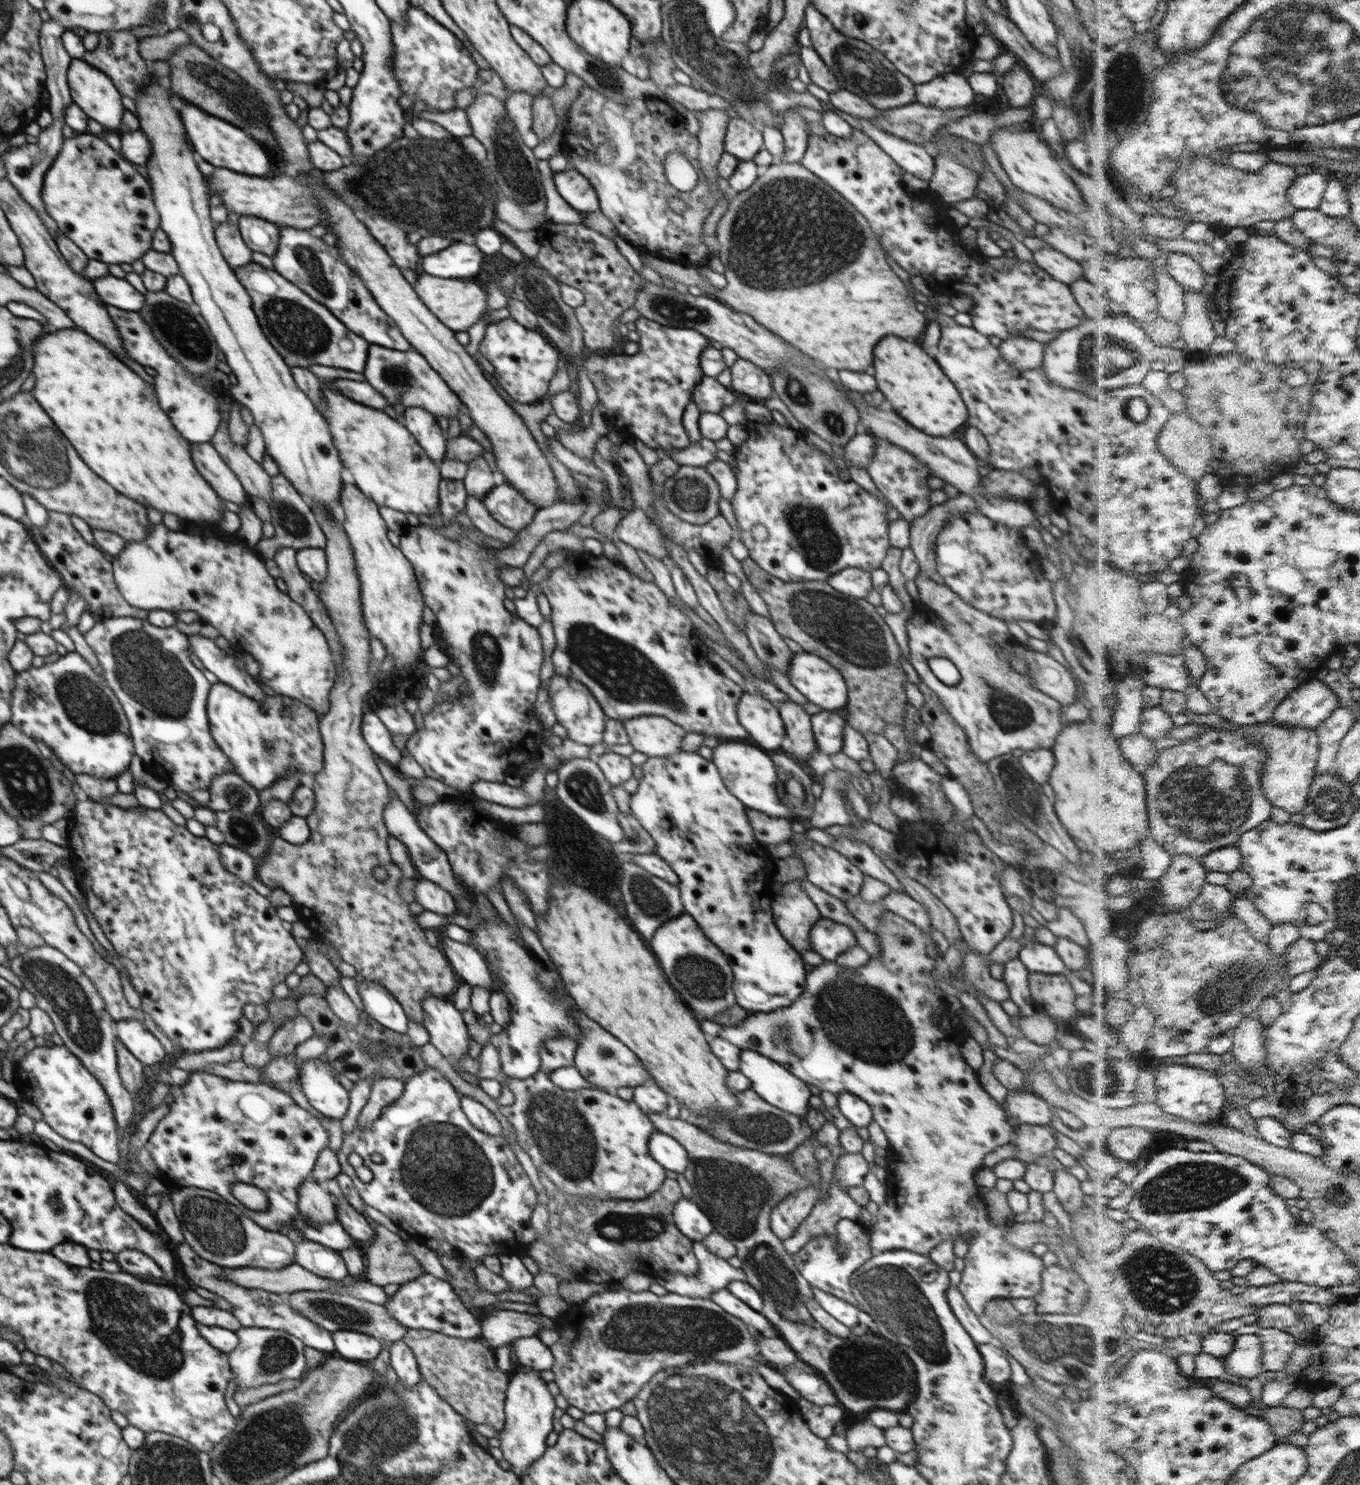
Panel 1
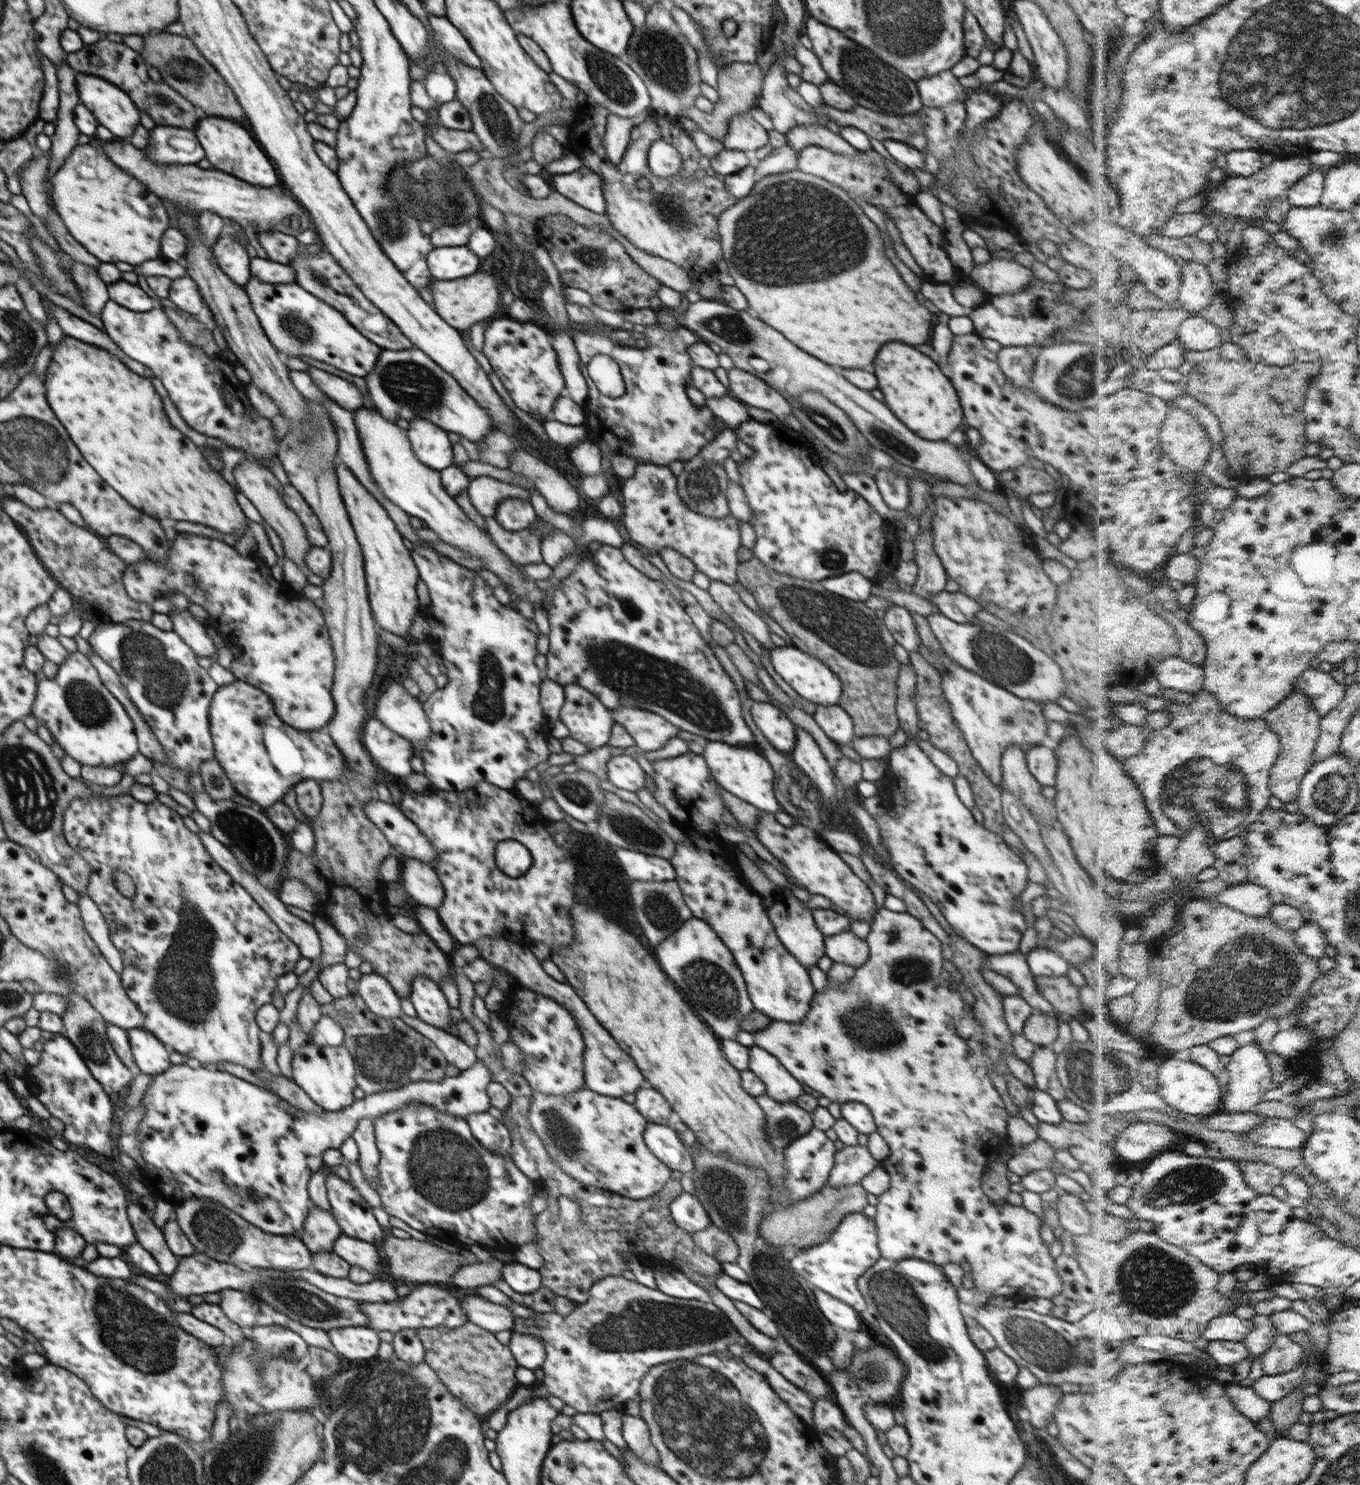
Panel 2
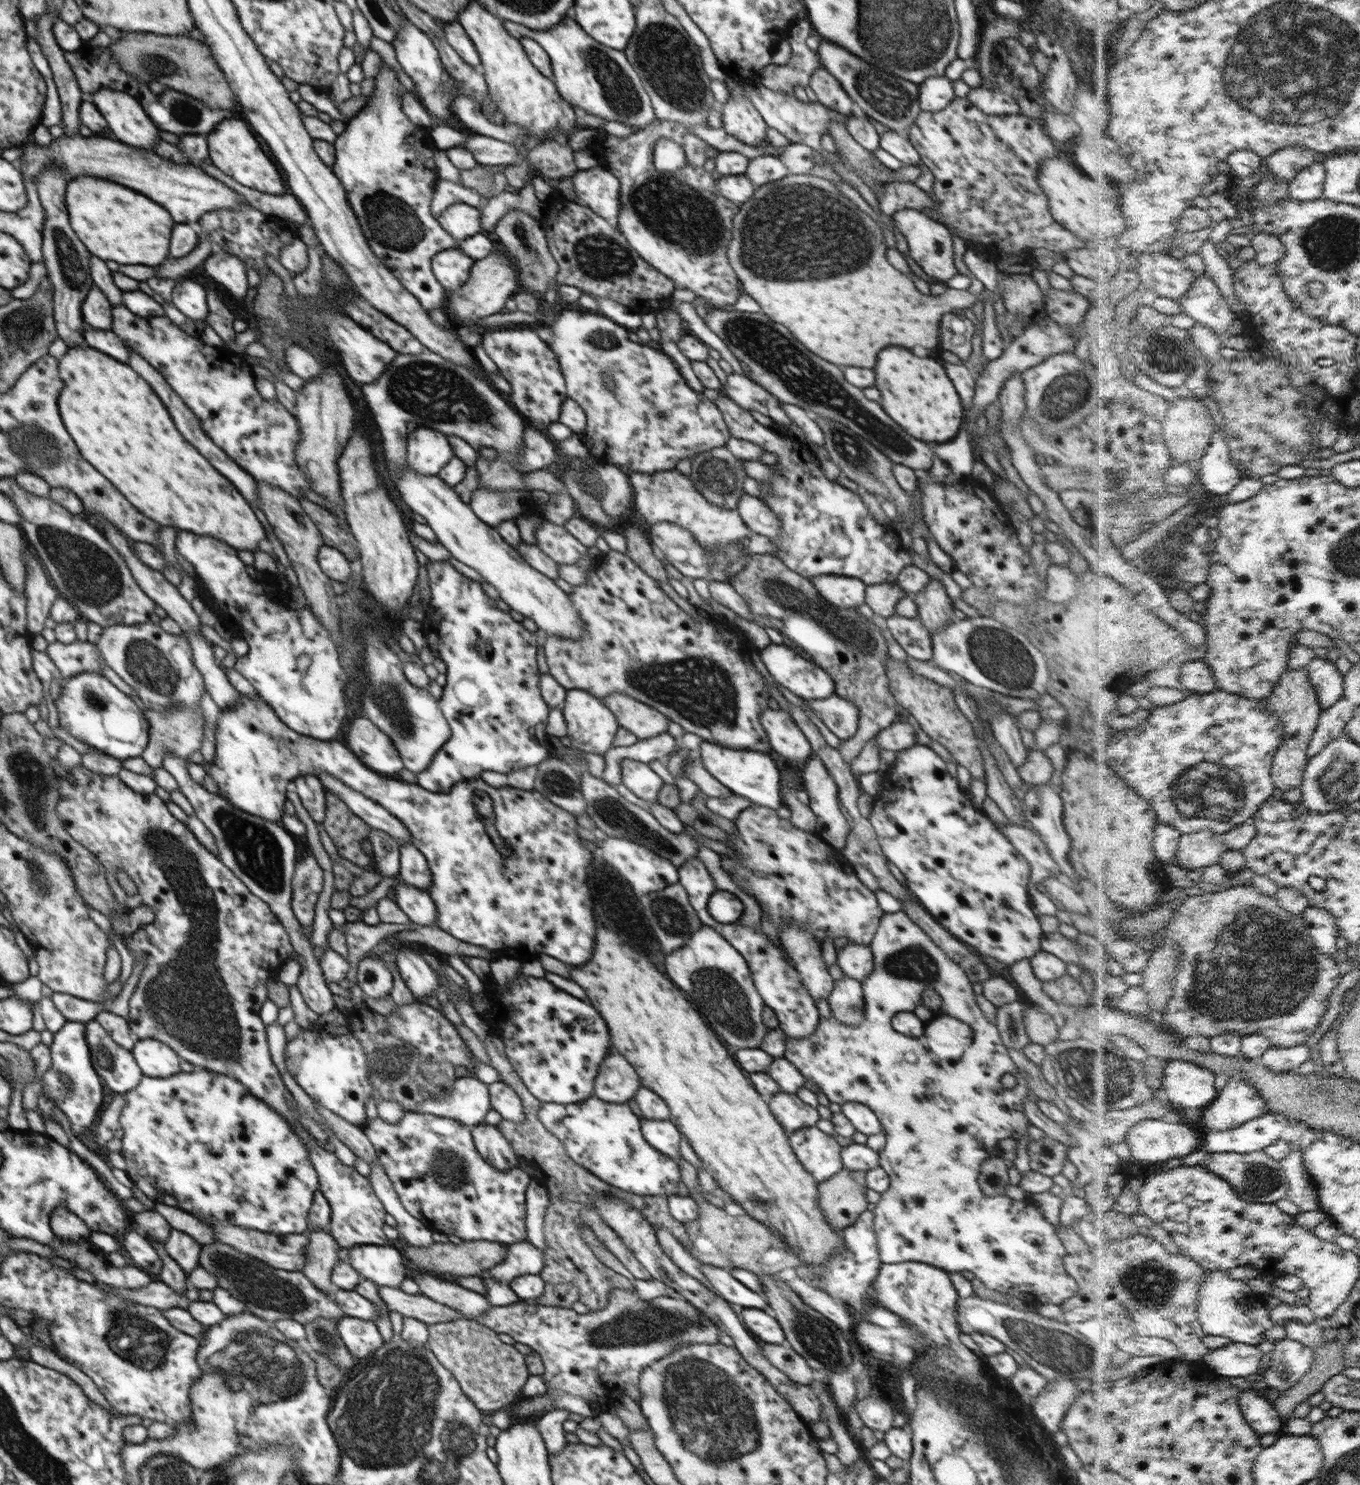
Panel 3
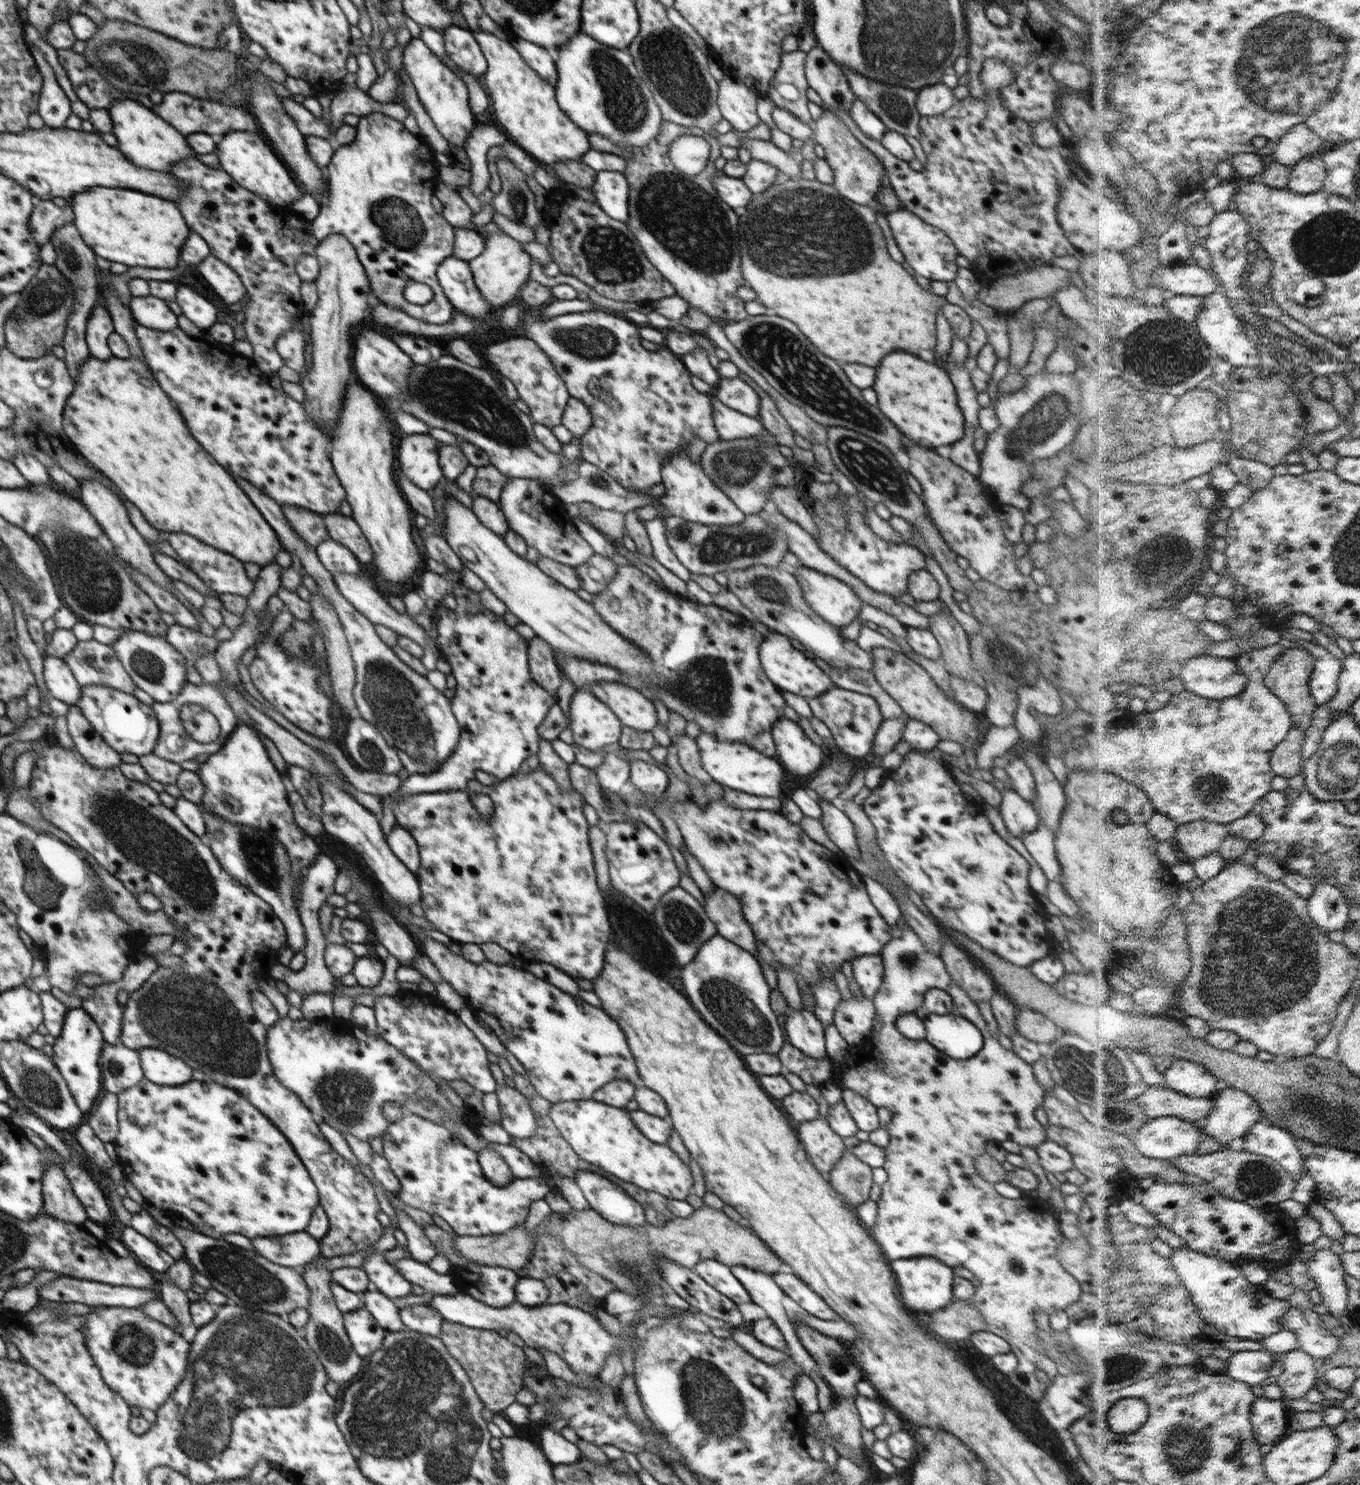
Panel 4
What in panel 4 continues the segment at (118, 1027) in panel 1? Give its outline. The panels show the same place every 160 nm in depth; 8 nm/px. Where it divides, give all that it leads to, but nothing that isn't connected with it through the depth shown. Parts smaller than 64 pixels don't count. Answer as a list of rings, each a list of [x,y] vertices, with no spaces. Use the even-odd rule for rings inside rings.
[[[144,1048],[138,1052],[141,1068],[150,1082],[178,1086],[192,1080],[193,1069],[181,1059],[156,1048]]]

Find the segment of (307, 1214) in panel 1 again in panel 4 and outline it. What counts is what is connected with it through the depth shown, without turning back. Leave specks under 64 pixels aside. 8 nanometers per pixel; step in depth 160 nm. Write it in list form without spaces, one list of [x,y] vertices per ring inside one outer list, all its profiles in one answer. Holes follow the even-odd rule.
[[[319,1252],[312,1262],[308,1262],[306,1270],[301,1272],[310,1289],[310,1298],[307,1306],[309,1319],[305,1326],[305,1339],[323,1364],[329,1380],[336,1384],[346,1384],[346,1382],[354,1380],[360,1374],[362,1357],[354,1352],[352,1343],[347,1335],[347,1330],[343,1323],[344,1314],[337,1307],[330,1288],[332,1271],[324,1265],[324,1260],[328,1260],[328,1258]]]

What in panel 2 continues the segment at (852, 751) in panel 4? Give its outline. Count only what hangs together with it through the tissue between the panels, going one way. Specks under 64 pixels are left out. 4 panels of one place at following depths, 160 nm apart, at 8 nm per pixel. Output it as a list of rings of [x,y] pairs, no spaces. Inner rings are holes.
[[[816,705],[816,710],[812,715],[816,724],[836,744],[852,744],[853,720],[840,705]]]

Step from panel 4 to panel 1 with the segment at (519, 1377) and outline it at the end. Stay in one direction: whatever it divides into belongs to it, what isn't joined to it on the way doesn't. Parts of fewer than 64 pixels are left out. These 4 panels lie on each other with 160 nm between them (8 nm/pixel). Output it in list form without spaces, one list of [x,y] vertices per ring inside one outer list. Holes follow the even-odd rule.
[[[408,1329],[402,1339],[414,1351],[422,1379],[428,1381],[431,1387],[434,1387],[438,1396],[448,1402],[458,1414],[475,1424],[489,1424],[497,1432],[504,1428],[505,1400],[510,1373],[501,1370],[496,1365],[495,1348],[492,1348],[484,1337],[478,1336],[474,1339],[463,1339],[455,1336],[446,1336],[434,1331]]]

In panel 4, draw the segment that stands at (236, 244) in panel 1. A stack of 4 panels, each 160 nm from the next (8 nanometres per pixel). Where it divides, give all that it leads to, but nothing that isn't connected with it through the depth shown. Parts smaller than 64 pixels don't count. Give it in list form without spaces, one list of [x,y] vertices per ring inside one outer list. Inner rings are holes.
[[[211,254],[198,266],[198,270],[202,278],[208,280],[208,284],[228,306],[238,303],[247,293],[234,269]]]

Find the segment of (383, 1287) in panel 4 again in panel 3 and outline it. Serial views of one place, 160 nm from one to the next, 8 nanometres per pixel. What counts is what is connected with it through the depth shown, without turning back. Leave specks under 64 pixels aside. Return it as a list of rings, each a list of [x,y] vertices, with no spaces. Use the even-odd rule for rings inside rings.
[[[374,1244],[348,1248],[349,1264],[363,1277],[380,1286],[399,1288],[407,1278],[403,1254],[393,1246]]]

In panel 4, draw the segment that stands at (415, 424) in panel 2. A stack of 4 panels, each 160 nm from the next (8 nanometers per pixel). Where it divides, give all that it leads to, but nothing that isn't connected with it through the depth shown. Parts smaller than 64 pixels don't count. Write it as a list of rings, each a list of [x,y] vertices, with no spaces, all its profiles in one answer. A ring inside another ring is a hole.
[[[429,433],[412,434],[397,446],[397,466],[405,478],[424,491],[434,489],[444,478],[437,455],[438,443]]]

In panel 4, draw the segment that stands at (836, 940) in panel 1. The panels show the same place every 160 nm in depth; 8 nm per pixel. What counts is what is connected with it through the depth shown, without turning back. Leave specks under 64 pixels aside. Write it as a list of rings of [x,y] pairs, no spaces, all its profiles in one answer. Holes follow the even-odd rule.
[[[865,954],[851,961],[855,980],[860,985],[864,997],[874,1001],[874,996],[882,987],[885,975],[884,961],[880,955]]]

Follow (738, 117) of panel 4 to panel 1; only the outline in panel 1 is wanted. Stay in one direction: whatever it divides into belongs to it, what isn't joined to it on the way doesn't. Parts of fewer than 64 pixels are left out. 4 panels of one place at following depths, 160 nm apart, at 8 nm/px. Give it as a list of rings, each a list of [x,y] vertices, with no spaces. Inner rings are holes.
[[[740,117],[729,120],[725,134],[725,152],[740,161],[750,161],[762,148],[762,130]]]

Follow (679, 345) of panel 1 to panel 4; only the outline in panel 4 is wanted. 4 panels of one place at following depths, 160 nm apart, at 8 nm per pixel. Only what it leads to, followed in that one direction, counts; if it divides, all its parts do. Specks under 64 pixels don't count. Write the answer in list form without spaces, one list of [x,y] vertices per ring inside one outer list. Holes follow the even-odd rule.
[[[523,302],[520,305],[518,333],[533,340],[552,361],[564,379],[569,395],[589,406],[593,427],[580,438],[581,459],[607,472],[629,491],[644,491],[662,480],[661,468],[666,459],[696,437],[710,443],[720,440],[712,413],[711,397],[698,392],[684,363],[669,349],[649,351],[642,347],[639,326],[617,313],[592,308],[589,311],[543,317]]]

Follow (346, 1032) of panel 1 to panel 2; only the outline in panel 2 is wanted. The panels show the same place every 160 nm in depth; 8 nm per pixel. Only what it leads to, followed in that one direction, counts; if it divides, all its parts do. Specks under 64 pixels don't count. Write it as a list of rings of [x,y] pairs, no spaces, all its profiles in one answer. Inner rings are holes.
[[[349,994],[331,1004],[320,1004],[320,1012],[322,1016],[334,1021],[340,1020],[343,1027],[348,1024],[350,1031],[354,1031],[358,1037],[356,1040],[360,1042],[358,1054],[353,1058],[356,1058],[356,1067],[362,1070],[364,1078],[372,1082],[370,1088],[374,1092],[396,1090],[416,1081],[440,1082],[446,1077],[446,1067],[449,1064],[431,1040],[404,1023],[401,1018],[384,1020],[374,1016],[359,995]]]

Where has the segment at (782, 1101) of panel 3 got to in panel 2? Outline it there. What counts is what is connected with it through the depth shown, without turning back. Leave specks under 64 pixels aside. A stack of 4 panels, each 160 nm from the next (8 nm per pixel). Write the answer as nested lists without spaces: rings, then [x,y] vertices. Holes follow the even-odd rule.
[[[766,1093],[755,1099],[766,1113],[764,1132],[768,1132],[768,1138],[779,1152],[813,1128],[811,1113],[804,1111],[796,1102],[783,1103],[771,1099]]]

